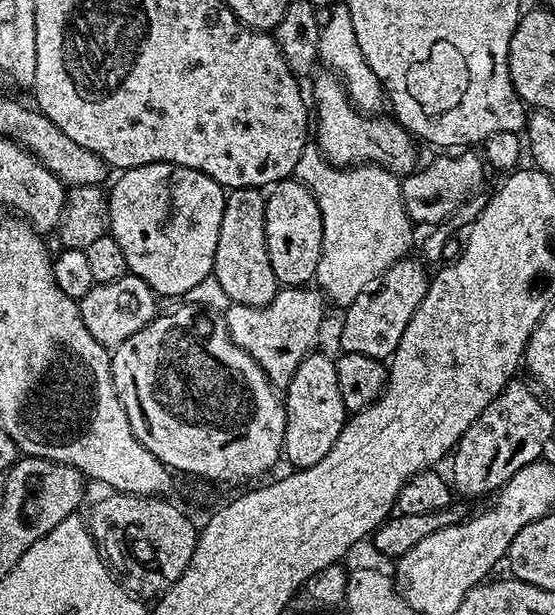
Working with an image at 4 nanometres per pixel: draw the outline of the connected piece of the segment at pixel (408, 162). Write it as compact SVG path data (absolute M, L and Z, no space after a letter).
M331 75L315 77L314 136L315 139L316 136L320 139L318 148L324 159L338 168L351 168L357 164L379 164L381 168L388 168L397 174L417 171L417 141L413 134L395 119L379 120L376 116L363 116L348 101L349 89L345 81L339 75Z

